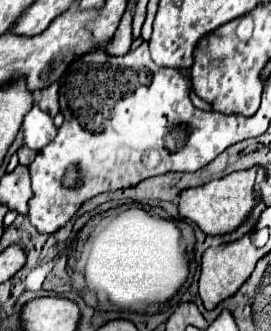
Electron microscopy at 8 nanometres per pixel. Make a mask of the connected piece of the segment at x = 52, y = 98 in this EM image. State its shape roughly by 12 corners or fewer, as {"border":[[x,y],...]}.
{"border":[[60,84],[48,86],[40,94],[40,110],[52,118],[60,112]]}

